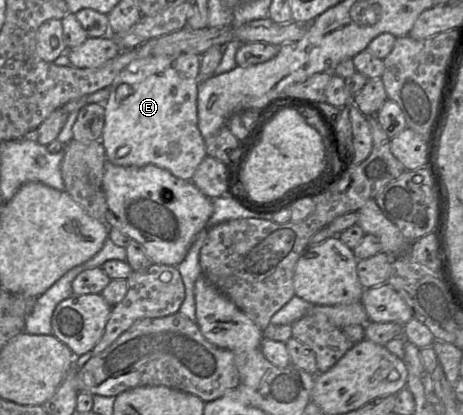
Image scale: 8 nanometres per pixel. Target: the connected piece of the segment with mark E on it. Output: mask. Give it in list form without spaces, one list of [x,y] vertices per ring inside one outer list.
[[[192,53],[136,59],[114,78],[104,105],[105,122],[100,139],[109,162],[125,167],[153,164],[168,170],[175,177],[191,180],[207,156],[197,118],[200,59],[200,55]]]

